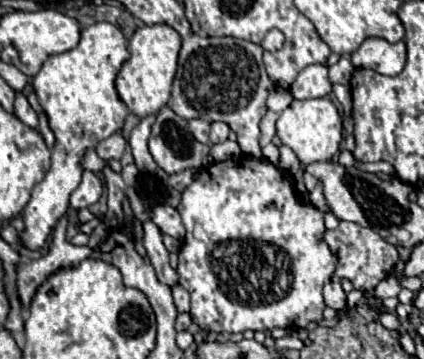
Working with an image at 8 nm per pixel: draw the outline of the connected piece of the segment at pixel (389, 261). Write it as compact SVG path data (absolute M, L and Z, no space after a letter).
M340 222L336 230L326 230L322 240L330 246L332 254L338 258L338 266L334 270L334 276L340 280L350 280L352 286L364 294L372 294L372 290L390 276L390 272L396 266L398 250L396 246L388 244L382 236L374 234L374 230L364 228L354 222Z

